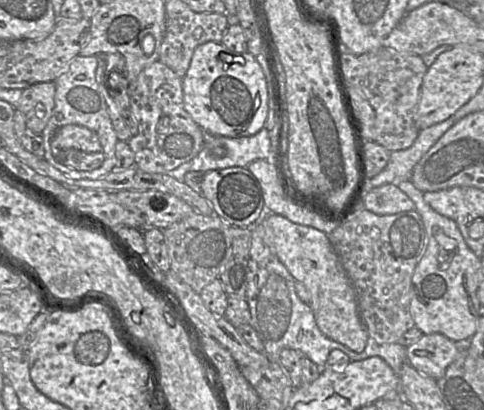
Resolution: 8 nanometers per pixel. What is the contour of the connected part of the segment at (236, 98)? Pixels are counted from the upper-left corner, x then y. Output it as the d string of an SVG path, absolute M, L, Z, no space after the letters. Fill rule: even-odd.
M207 42L198 46L193 53L189 69L182 78L184 109L194 122L205 132L227 138L248 137L265 127L270 110L274 110L275 125L280 119L280 97L276 90L277 75L266 63L267 74L250 53L234 53L220 42Z

